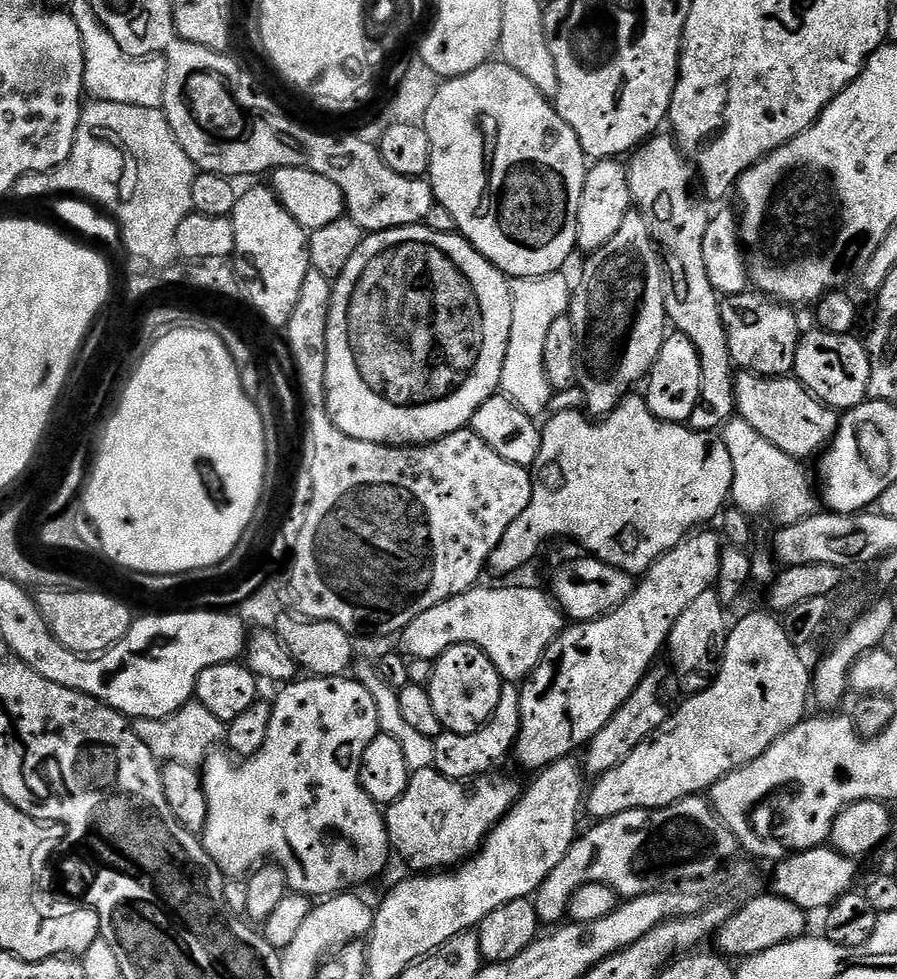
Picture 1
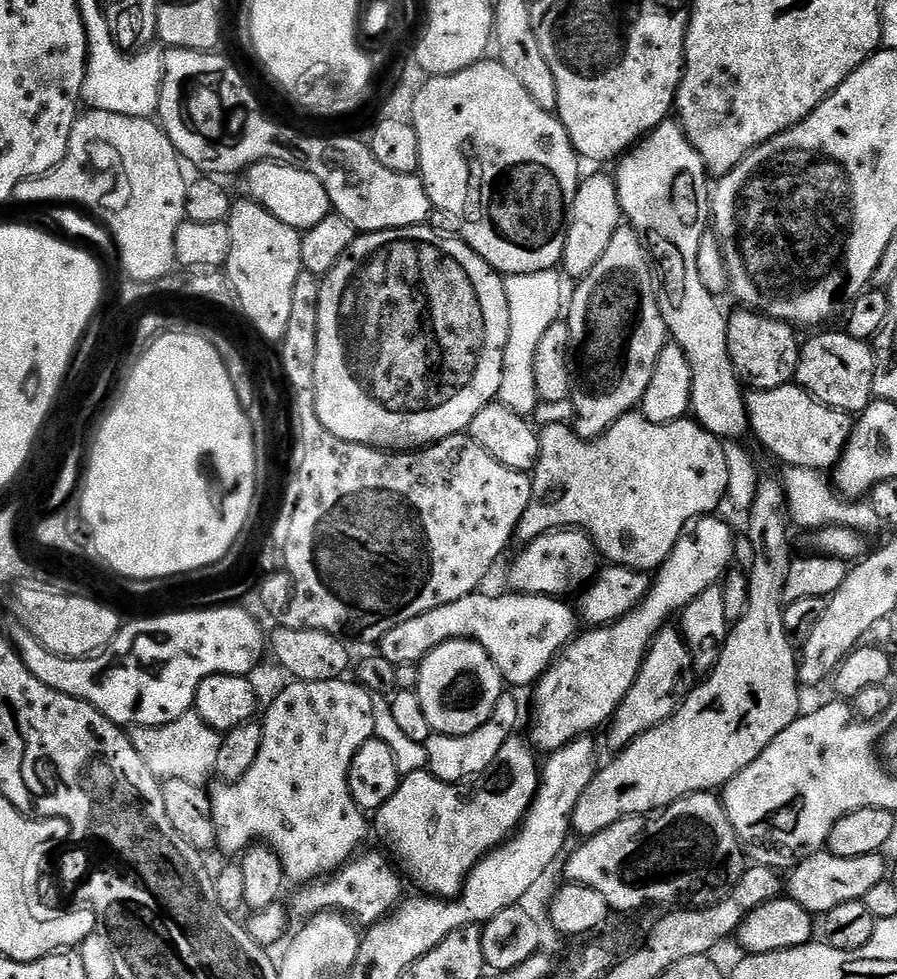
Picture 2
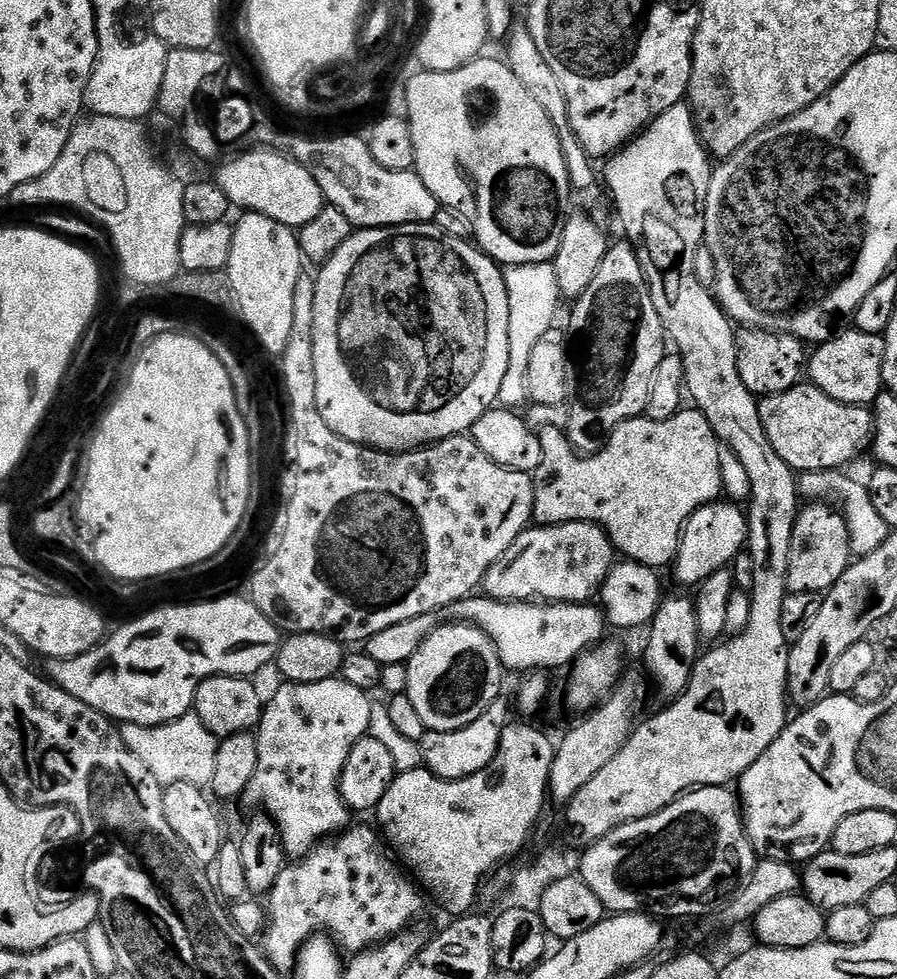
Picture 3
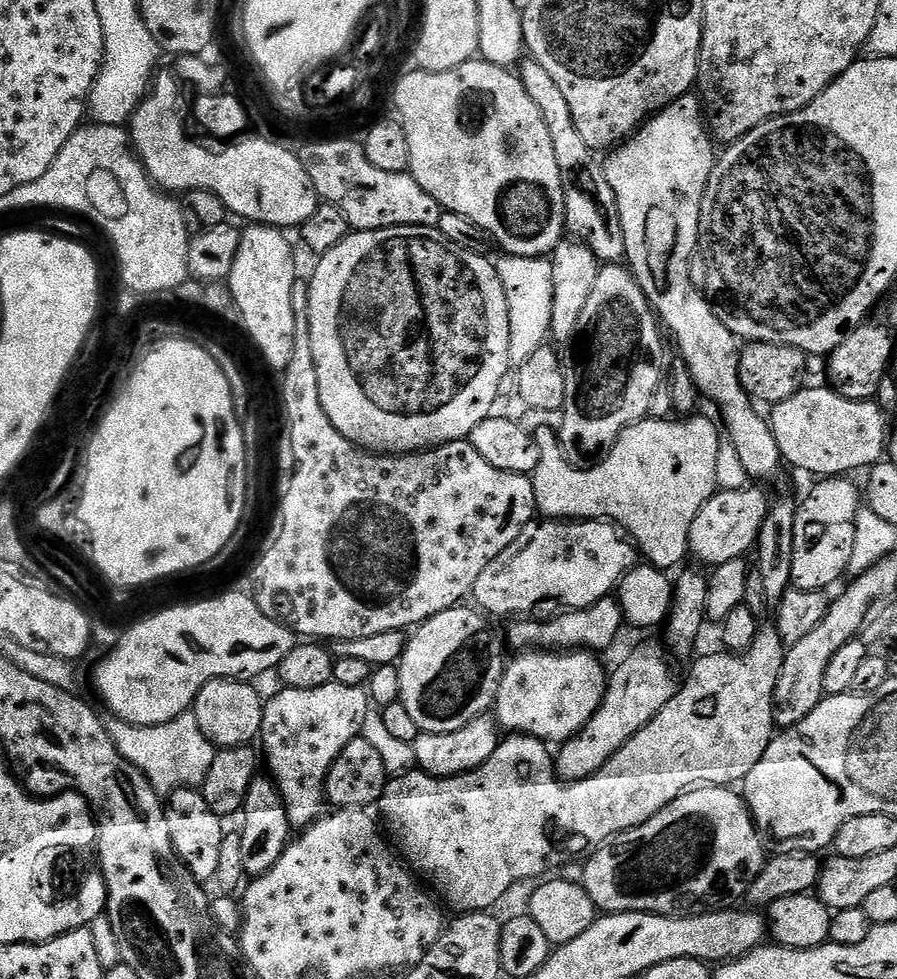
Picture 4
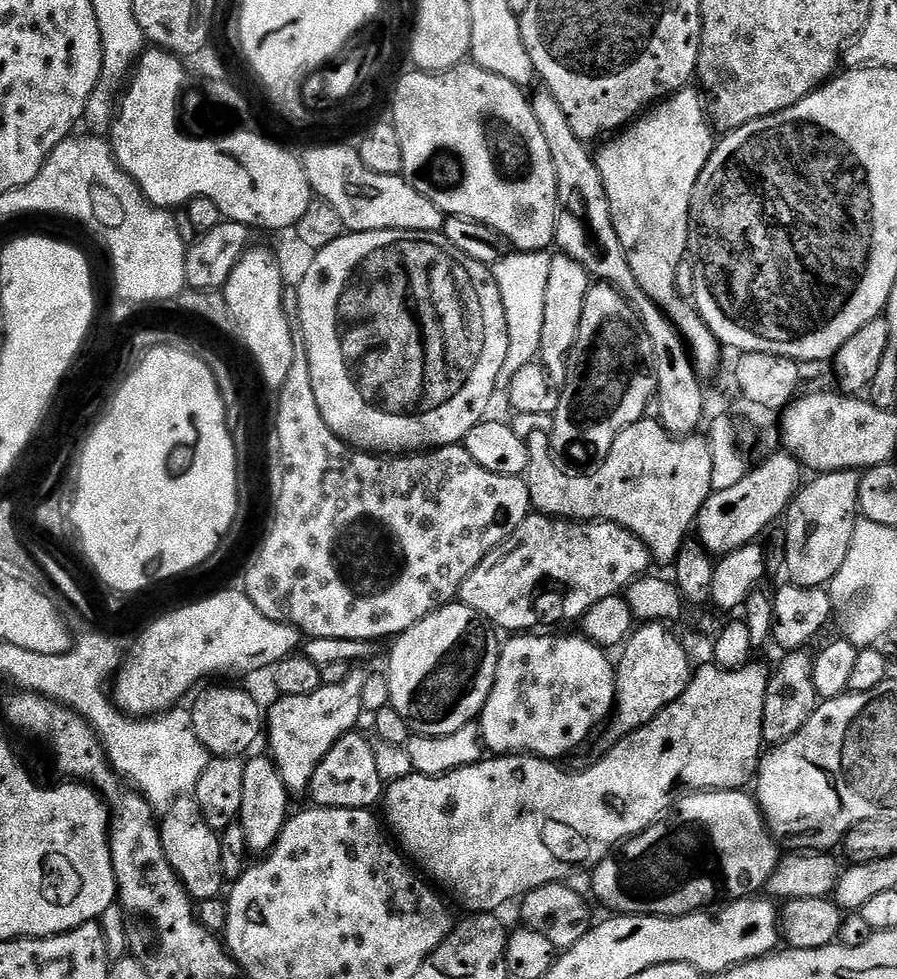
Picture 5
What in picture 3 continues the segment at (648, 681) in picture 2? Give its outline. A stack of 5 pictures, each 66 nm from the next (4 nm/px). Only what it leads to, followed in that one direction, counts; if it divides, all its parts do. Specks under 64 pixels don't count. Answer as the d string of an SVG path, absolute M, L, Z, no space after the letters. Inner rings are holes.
M665 595L660 601L660 608L656 611L655 618L647 625L647 632L643 671L650 677L651 687L653 689L656 687L657 694L664 699L664 702L677 700L686 690L696 661L702 652L695 599L691 595Z

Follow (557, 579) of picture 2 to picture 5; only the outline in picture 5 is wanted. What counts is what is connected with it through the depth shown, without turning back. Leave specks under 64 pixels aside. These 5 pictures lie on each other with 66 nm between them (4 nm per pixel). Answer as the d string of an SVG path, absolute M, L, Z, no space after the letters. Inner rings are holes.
M530 514L496 547L478 562L478 566L462 582L459 603L470 606L489 624L497 629L505 628L508 634L528 634L539 624L556 624L559 620L579 621L602 598L623 593L629 584L649 571L652 554L646 545L622 526L607 522L577 522L561 520L555 516Z

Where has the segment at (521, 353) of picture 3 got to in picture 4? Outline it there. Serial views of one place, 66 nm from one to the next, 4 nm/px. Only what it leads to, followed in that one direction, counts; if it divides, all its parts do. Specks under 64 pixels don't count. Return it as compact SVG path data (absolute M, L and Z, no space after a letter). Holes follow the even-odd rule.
M501 255L495 261L498 278L502 278L502 290L506 290L506 306L510 306L510 358L519 366L541 348L549 339L550 310L554 300L554 266L543 256Z

